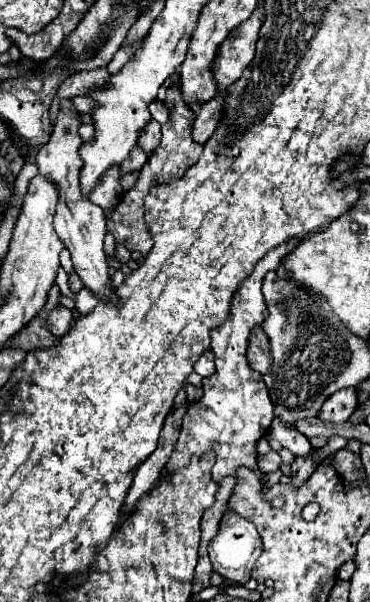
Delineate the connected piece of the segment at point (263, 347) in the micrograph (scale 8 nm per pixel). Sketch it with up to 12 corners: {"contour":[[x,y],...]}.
{"contour":[[252,328],[246,358],[260,374],[270,372],[268,336]]}

